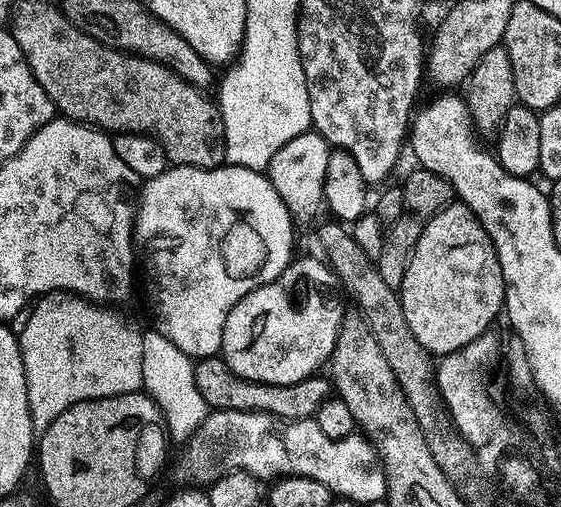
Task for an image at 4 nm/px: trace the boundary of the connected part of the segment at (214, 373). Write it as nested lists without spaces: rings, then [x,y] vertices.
[[[221,356],[201,358],[196,364],[196,382],[202,399],[211,410],[238,410],[267,413],[280,420],[294,421],[313,418],[317,410],[331,398],[332,385],[324,376],[313,375],[294,385],[259,384],[230,371]]]

